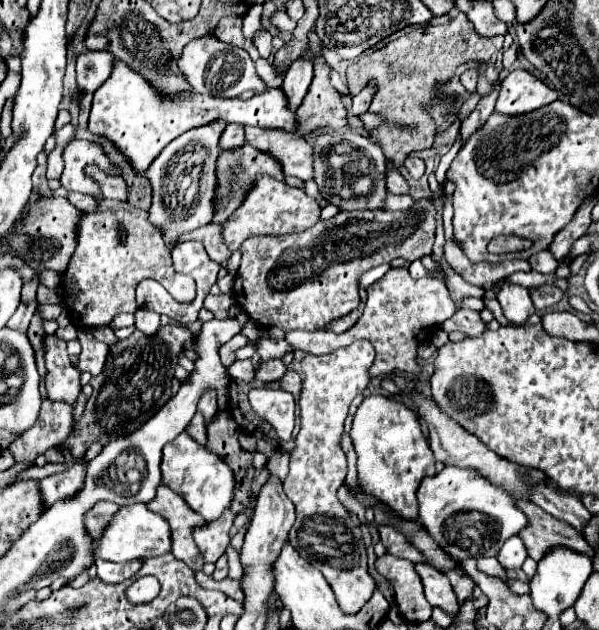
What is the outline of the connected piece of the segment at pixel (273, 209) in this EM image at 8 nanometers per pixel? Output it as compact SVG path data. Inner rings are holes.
M258 174L254 186L244 196L238 210L222 224L222 236L230 252L240 248L240 242L250 234L290 234L290 232L304 232L312 228L320 220L320 202L310 198L302 188L292 188L286 182L280 182L268 174Z

